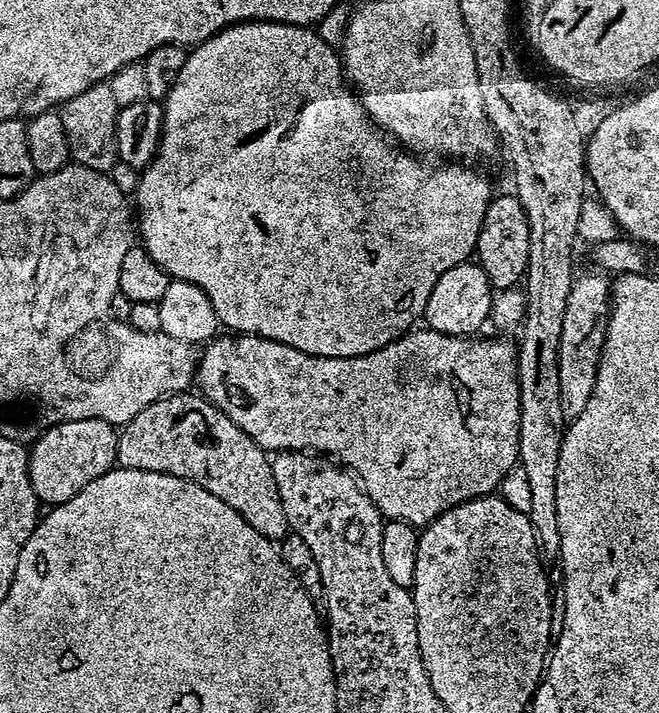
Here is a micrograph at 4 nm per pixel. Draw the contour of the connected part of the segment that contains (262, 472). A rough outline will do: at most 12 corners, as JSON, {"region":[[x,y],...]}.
{"region":[[185,390],[119,429],[121,468],[210,490],[289,535],[269,453]]}

